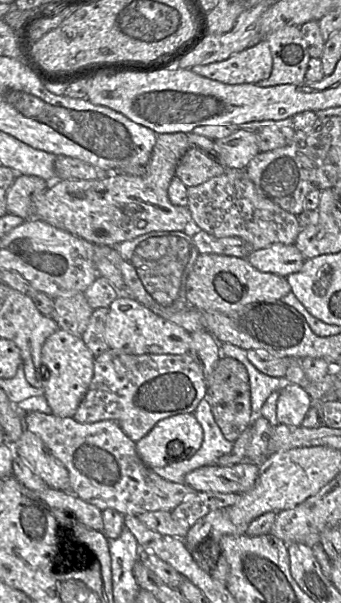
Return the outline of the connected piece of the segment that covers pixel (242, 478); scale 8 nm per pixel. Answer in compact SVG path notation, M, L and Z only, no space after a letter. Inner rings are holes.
M250 461L221 466L205 465L185 475L185 483L196 491L244 494L256 484L259 464Z

